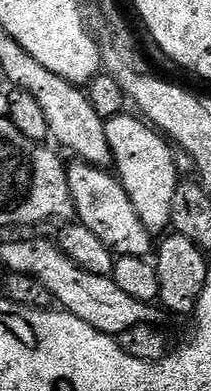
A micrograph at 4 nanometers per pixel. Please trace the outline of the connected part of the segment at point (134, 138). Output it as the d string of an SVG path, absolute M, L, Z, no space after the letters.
M137 115L129 116L111 117L105 122L107 143L113 152L115 176L127 191L127 195L135 207L135 212L139 214L139 219L143 219L143 227L147 227L154 235L161 235L170 228L171 203L175 200L175 191L179 184L179 174L173 158L174 146L148 121Z

